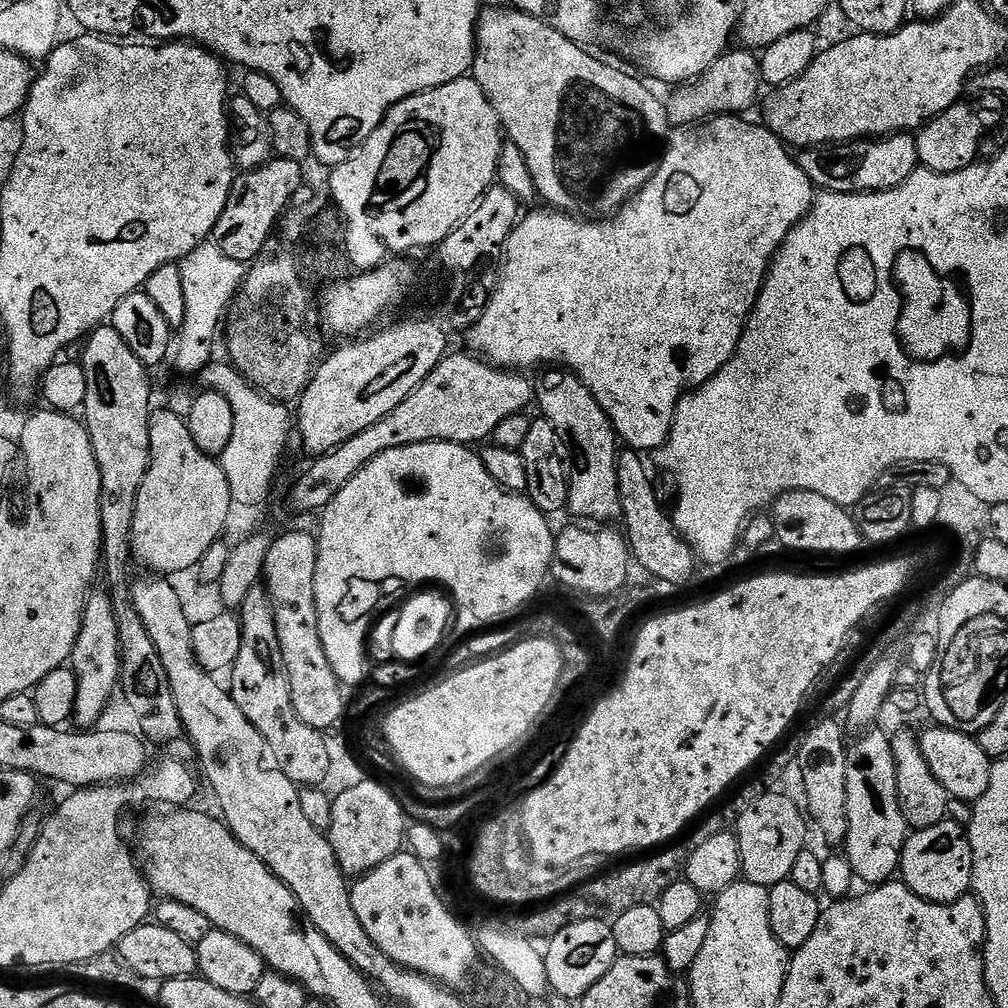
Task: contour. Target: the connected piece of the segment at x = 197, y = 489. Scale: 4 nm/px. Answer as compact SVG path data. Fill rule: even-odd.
M160 406L149 415L148 425L152 457L134 506L132 554L135 563L145 564L149 573L172 578L175 572L195 569L202 554L223 537L234 505L219 459L194 446L185 417Z

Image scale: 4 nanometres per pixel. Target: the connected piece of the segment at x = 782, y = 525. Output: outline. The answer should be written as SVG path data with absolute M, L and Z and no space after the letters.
M787 492L771 505L770 517L775 528L775 539L796 552L856 552L862 537L853 513L849 509L822 498L813 492Z

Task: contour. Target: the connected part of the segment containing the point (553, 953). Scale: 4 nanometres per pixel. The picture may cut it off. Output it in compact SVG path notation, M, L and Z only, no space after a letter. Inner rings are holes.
M575 920L551 937L547 944L544 961L548 987L553 993L557 992L572 1002L579 1001L586 990L590 990L590 986L594 986L594 982L598 982L598 978L602 978L602 974L610 970L618 955L612 925L606 920Z

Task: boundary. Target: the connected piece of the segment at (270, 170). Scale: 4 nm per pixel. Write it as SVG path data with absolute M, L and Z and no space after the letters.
M273 158L260 168L240 172L232 183L230 198L222 218L214 226L211 239L234 262L251 265L269 247L272 231L277 231L282 217L289 211L292 195L305 183L301 161Z

